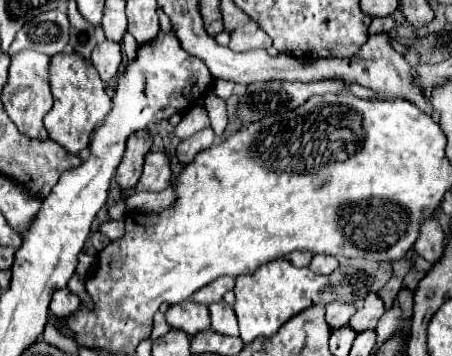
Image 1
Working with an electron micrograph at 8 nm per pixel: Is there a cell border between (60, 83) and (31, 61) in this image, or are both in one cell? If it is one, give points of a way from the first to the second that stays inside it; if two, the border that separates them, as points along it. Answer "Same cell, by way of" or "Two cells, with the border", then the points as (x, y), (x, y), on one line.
Two cells, with the border (50, 57), (49, 82), (54, 104), (51, 111), (44, 117), (44, 125), (50, 139)

